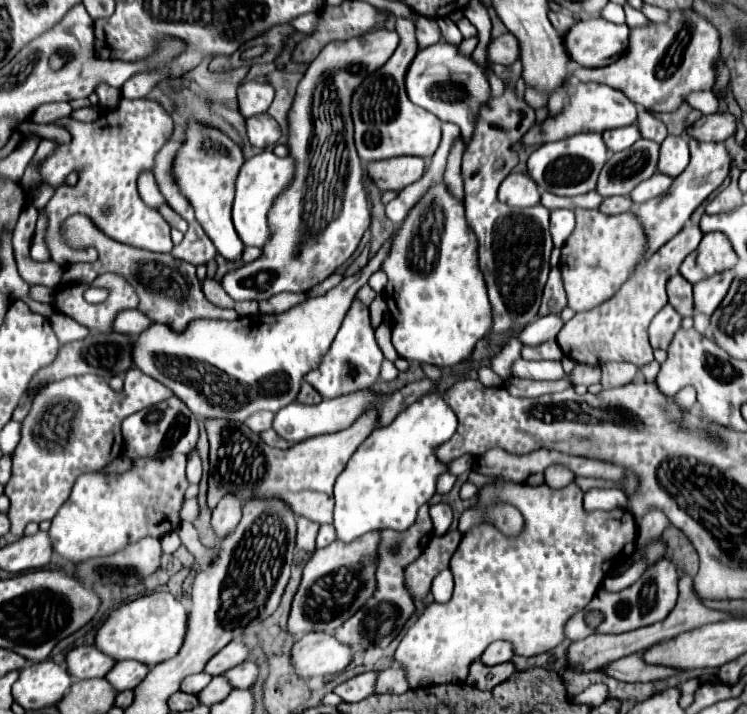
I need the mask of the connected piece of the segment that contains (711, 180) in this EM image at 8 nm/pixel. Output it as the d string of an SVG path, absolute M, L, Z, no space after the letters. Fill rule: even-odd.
M689 140L689 148L691 148L691 160L689 160L687 168L683 170L683 174L679 174L673 180L667 194L643 202L637 210L641 222L647 230L649 252L659 250L671 236L675 236L685 226L685 222L691 218L695 208L701 206L709 198L709 194L715 192L723 184L723 180L729 176L731 156L729 156L725 144L703 144L703 142L699 144L695 140Z

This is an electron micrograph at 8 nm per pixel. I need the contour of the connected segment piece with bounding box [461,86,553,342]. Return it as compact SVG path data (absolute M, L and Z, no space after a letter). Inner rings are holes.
M505 86L503 96L491 96L481 108L475 122L475 134L467 142L461 176L465 186L465 214L469 226L479 238L479 264L489 288L493 306L493 342L499 334L537 318L543 286L549 274L549 254L553 248L549 234L549 210L541 204L533 208L511 208L497 198L501 180L515 168L517 152L513 144L535 124L535 110L517 96L515 86Z

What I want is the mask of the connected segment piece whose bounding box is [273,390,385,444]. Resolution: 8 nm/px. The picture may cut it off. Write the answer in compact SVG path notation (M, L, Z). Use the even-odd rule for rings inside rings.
M363 390L363 392L353 392L353 394L347 394L347 396L323 400L323 402L313 404L313 406L307 406L307 404L301 404L301 402L291 402L289 406L285 406L283 410L279 410L275 414L273 428L275 428L275 432L281 438L285 438L291 444L297 444L297 442L307 440L311 436L331 434L331 432L339 432L339 430L349 428L355 422L355 418L359 418L359 414L363 414L371 406L371 402L381 404L383 400L385 400L383 394L377 394L377 392L371 392L371 390Z

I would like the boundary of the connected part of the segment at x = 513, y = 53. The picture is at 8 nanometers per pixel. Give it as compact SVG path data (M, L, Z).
M503 34L497 38L491 38L487 46L487 60L495 64L513 64L519 56L519 42L513 34Z

